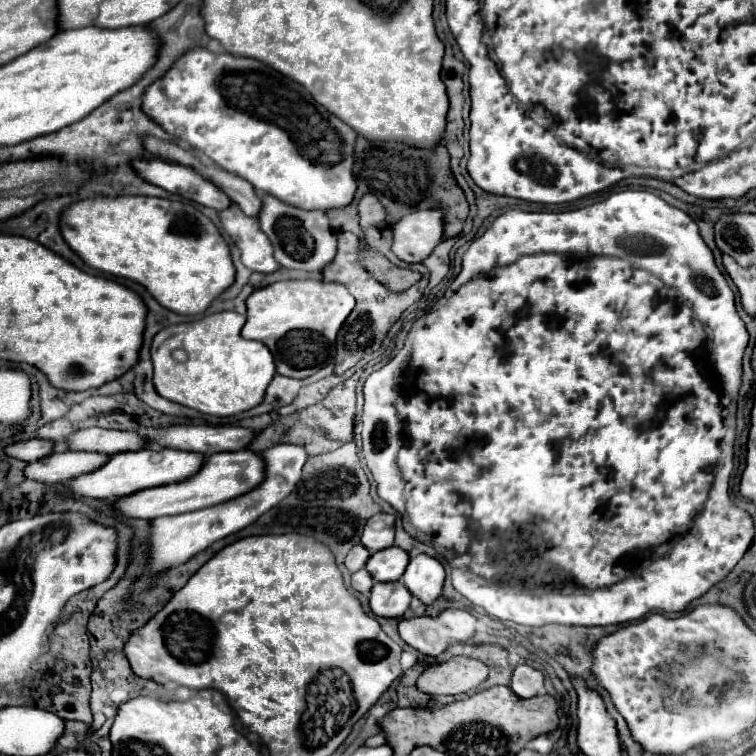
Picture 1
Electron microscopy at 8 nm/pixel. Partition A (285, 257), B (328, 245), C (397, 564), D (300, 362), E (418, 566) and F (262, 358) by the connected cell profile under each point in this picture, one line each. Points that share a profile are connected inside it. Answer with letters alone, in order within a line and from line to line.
A B
C
D
E
F

